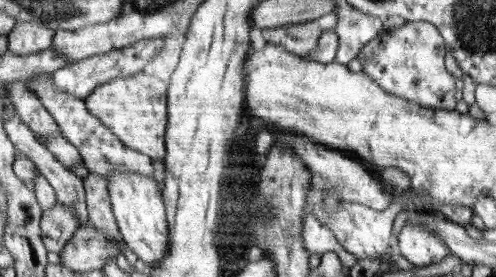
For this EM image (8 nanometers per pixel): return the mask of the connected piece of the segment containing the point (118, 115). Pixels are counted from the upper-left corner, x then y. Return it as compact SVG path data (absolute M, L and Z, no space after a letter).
M185 33L161 35L164 37L162 51L150 60L142 71L126 77L111 79L84 99L86 108L97 117L126 147L132 148L155 161L163 161L168 154L166 130L169 125L168 89L180 58L182 45L186 42Z

